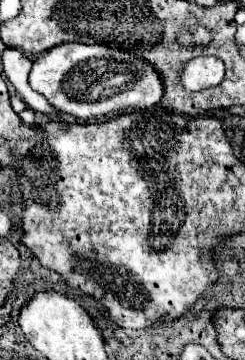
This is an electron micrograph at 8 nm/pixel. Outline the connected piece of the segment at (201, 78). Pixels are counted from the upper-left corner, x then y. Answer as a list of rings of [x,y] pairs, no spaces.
[[[196,57],[180,71],[180,83],[186,91],[202,91],[220,85],[224,79],[224,63],[216,57]]]

